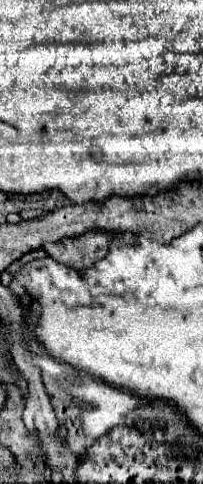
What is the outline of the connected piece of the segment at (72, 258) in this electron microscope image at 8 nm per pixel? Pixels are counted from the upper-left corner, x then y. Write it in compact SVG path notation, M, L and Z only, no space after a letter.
M87 231L85 235L73 239L47 243L43 249L55 261L83 272L89 269L89 265L95 265L99 259L103 259L109 253L109 241L111 237L103 231Z

